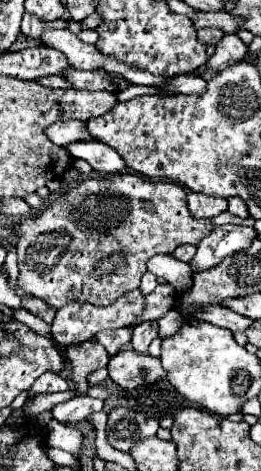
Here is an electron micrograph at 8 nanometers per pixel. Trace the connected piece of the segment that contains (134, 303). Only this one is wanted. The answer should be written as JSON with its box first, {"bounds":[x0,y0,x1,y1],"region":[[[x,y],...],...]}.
{"bounds":[51,291,145,345],"region":[[[129,291],[125,295],[121,295],[113,305],[109,307],[93,307],[93,305],[77,305],[77,303],[69,303],[63,309],[59,309],[55,313],[55,321],[51,325],[51,337],[55,339],[57,345],[73,345],[73,343],[83,343],[93,339],[99,331],[103,329],[117,329],[117,327],[127,327],[129,323],[135,321],[135,317],[143,311],[143,303],[145,297],[141,295],[141,291]]]}

